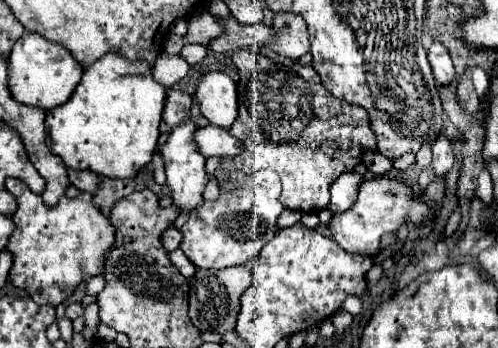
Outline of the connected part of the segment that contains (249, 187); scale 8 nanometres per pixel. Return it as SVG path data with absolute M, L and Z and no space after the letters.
M264 169L252 175L232 171L228 181L220 185L218 199L204 201L190 213L190 219L182 231L180 249L200 269L224 269L254 259L276 233L276 217L284 209L278 199L280 177L276 171Z

